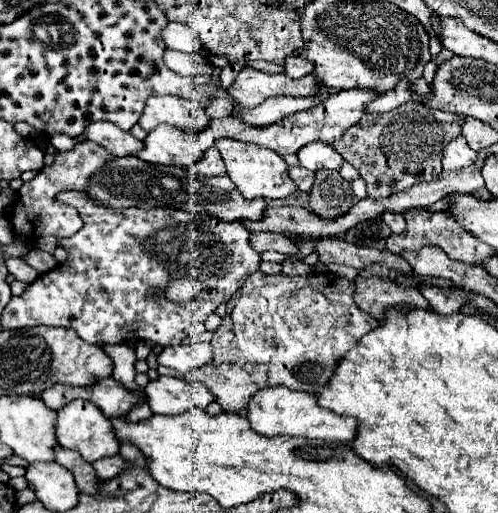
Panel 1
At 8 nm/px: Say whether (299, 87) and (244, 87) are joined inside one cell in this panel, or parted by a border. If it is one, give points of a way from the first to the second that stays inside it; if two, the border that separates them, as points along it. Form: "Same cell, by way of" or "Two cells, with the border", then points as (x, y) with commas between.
Same cell, by way of (272, 82)

